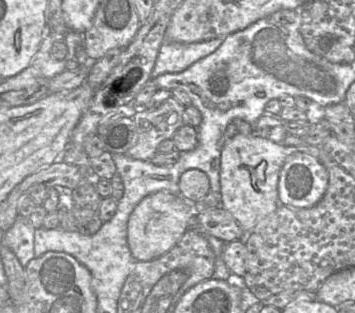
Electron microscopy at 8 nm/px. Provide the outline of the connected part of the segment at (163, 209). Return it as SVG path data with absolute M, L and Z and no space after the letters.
M166 191L155 192L153 194L146 196L145 198L143 198L139 202L139 204L135 207L135 209L131 213L129 220L128 220L127 241L128 241L128 245L129 245L129 248L130 248L130 251L132 253L133 257L137 261L140 261L140 262L141 261L151 261L151 260L161 257L162 255L164 255L165 253L170 251L176 245L176 243L180 240L180 238L183 236L183 234L190 228L191 220L193 218L195 218L195 214L196 213L194 212L194 208L191 207L188 203L186 203L183 198L181 198L177 195L174 195L172 193L166 192Z

